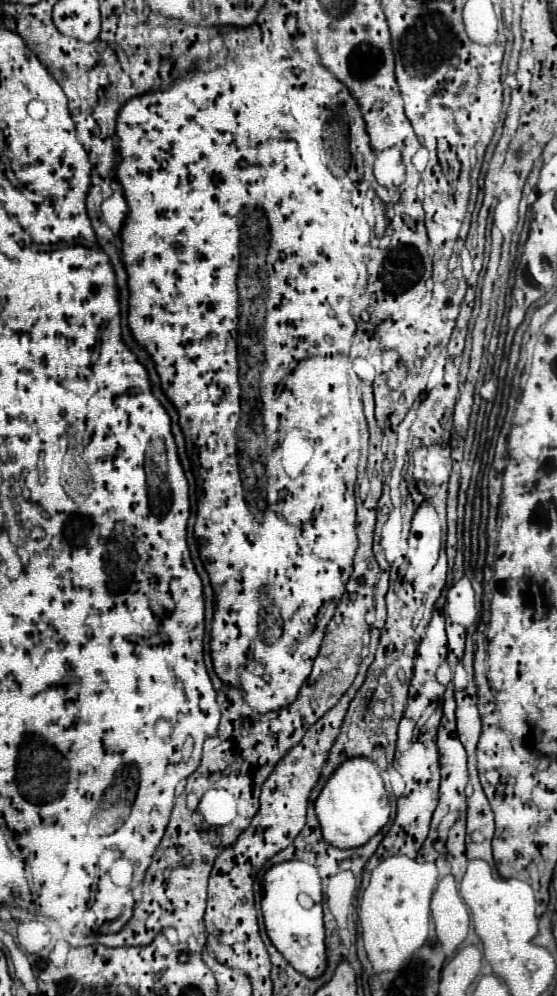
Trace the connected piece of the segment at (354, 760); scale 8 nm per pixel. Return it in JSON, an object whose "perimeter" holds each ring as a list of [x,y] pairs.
{"perimeter":[[[350,757],[342,761],[332,777],[326,781],[314,803],[316,817],[320,821],[322,837],[340,849],[352,849],[364,845],[374,837],[390,817],[390,805],[380,769],[366,757]]]}

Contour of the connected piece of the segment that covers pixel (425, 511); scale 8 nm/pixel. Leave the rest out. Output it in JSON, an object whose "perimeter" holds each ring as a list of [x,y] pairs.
{"perimeter":[[[426,499],[414,513],[410,531],[410,565],[416,569],[432,569],[438,561],[442,545],[442,529],[434,505]]]}

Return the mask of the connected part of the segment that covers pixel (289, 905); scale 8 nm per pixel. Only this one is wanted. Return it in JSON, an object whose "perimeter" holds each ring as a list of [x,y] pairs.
{"perimeter":[[[298,859],[280,861],[264,873],[262,897],[264,929],[272,945],[302,975],[316,977],[326,965],[324,927],[322,927],[322,883],[314,865]]]}

